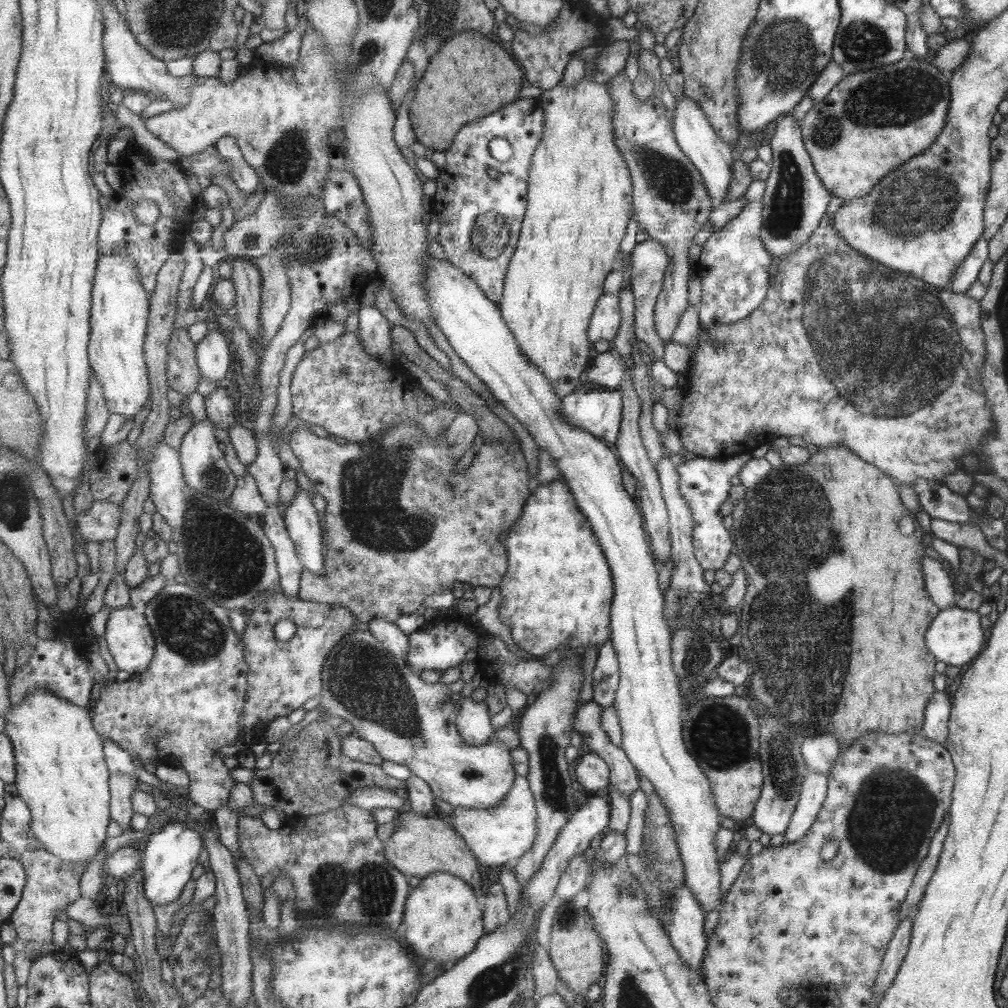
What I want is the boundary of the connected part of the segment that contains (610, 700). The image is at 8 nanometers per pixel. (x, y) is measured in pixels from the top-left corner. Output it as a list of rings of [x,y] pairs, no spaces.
[[[609,638],[607,642],[603,643],[603,648],[599,650],[599,662],[596,663],[592,674],[594,689],[592,700],[603,707],[605,711],[615,705],[621,678],[620,660],[614,642],[612,638]]]

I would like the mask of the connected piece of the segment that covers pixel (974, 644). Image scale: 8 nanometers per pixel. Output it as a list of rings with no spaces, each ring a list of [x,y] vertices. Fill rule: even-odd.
[[[953,606],[933,617],[925,642],[929,642],[929,652],[937,662],[961,666],[980,654],[985,638],[979,628],[979,616]]]

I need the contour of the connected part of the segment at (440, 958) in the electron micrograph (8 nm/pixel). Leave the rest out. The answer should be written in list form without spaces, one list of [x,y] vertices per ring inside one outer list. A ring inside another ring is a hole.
[[[436,872],[428,874],[412,890],[407,902],[407,914],[405,914],[405,940],[409,948],[419,956],[418,960],[422,964],[426,962],[436,962],[435,968],[443,966],[445,970],[456,964],[465,956],[475,952],[480,940],[485,936],[484,911],[481,904],[473,892],[471,886],[465,879],[448,872]]]

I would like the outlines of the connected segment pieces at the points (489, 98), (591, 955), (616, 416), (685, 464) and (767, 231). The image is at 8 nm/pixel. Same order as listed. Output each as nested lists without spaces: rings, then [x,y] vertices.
[[[478,32],[459,34],[451,42],[445,42],[443,50],[439,50],[431,58],[431,64],[429,64],[425,76],[416,86],[414,97],[409,104],[409,117],[417,141],[425,146],[428,152],[447,152],[465,125],[485,118],[505,105],[510,105],[521,99],[520,90],[526,84],[526,74],[519,62],[513,57],[510,48],[496,37],[488,37]]]
[[[572,902],[564,903],[557,908],[551,927],[549,954],[557,970],[560,970],[561,978],[575,994],[585,995],[593,985],[605,978],[608,959],[604,939],[596,931],[596,923],[593,922],[587,907],[577,908]]]
[[[585,386],[587,392],[575,392],[562,398],[560,414],[564,414],[572,426],[588,430],[595,438],[603,438],[615,445],[622,425],[624,400],[621,389],[599,390]]]
[[[750,454],[738,455],[726,460],[696,457],[678,460],[677,472],[681,477],[681,496],[687,501],[693,513],[692,553],[701,565],[701,570],[719,570],[730,552],[733,552],[732,540],[728,529],[722,525],[722,517],[717,514],[719,505],[728,497],[731,488],[729,478],[739,472],[745,461],[753,458]]]
[[[787,114],[777,120],[772,137],[769,140],[772,163],[768,178],[764,180],[765,190],[761,200],[763,225],[760,229],[760,241],[772,256],[773,264],[779,259],[791,255],[809,238],[809,235],[825,217],[825,210],[832,195],[821,185],[814,174],[814,168],[802,143],[800,123],[793,115]]]

